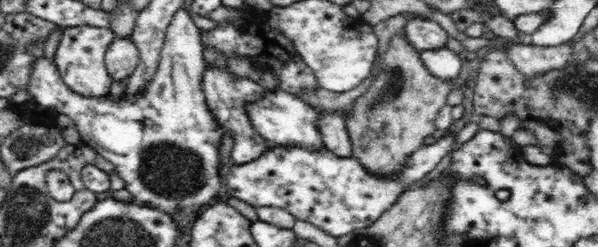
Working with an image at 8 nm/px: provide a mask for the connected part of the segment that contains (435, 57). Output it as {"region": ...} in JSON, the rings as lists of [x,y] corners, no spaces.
{"region":[[[447,47],[420,51],[420,59],[438,80],[450,82],[461,74],[462,60]]]}

